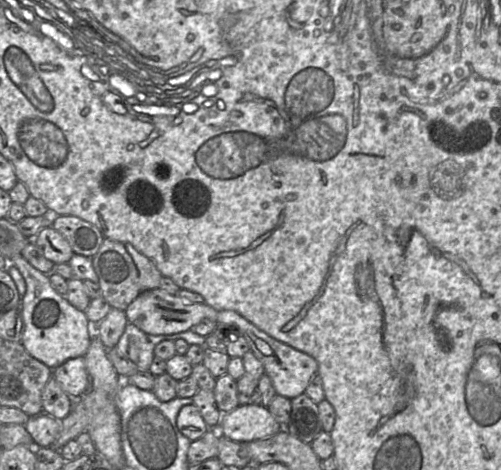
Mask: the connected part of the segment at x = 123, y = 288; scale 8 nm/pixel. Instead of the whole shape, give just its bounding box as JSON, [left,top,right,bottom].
[92,238,162,311]

